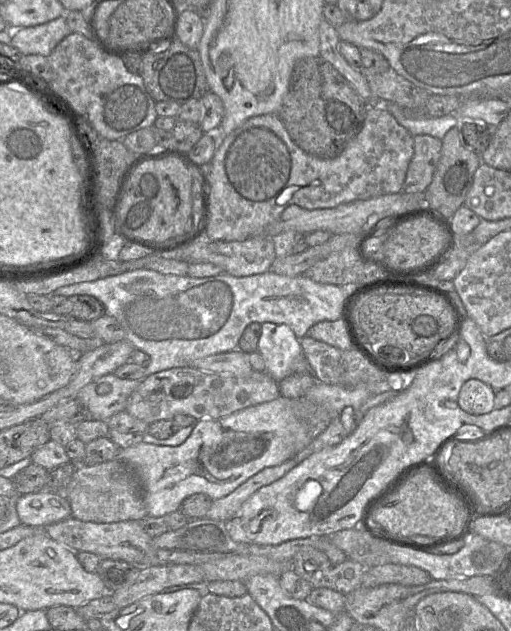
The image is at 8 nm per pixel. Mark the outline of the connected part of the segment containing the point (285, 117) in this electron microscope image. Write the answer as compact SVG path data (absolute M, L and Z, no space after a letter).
M319 56L295 63L288 91L276 115L300 149L322 159L332 159L359 134L367 110L367 104L347 80Z

